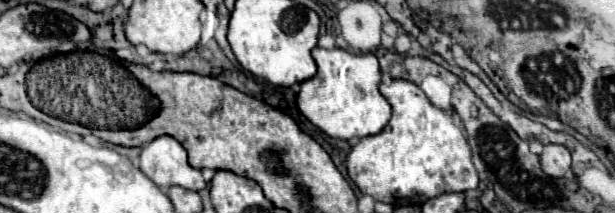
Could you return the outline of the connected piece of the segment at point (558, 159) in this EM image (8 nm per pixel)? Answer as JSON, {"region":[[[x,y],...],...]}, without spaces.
{"region":[[[544,145],[544,151],[540,153],[540,165],[550,177],[564,177],[564,173],[570,169],[570,151],[564,145]]]}

